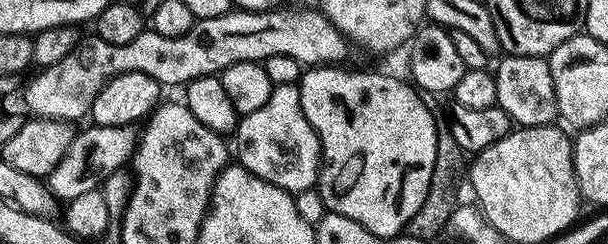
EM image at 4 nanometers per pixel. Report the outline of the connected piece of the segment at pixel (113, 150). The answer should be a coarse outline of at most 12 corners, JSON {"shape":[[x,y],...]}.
{"shape":[[87,125],[48,175],[55,199],[102,186],[131,159],[124,126]]}

